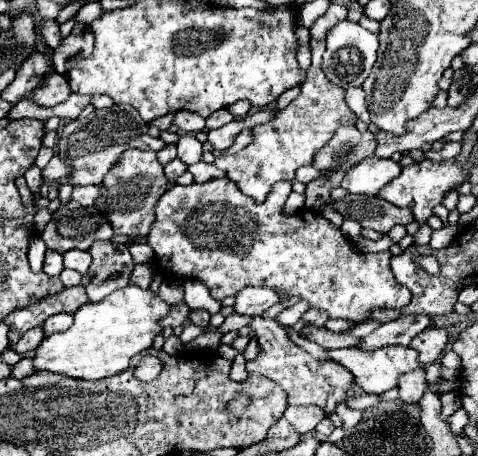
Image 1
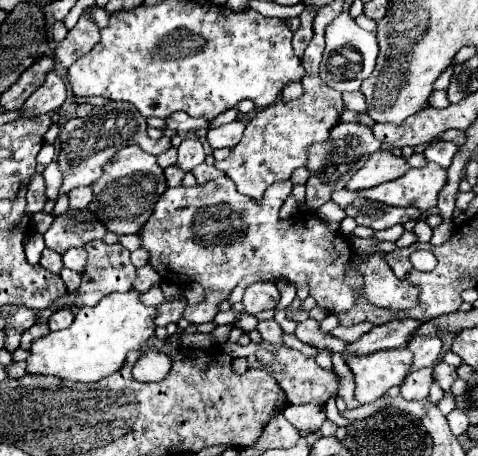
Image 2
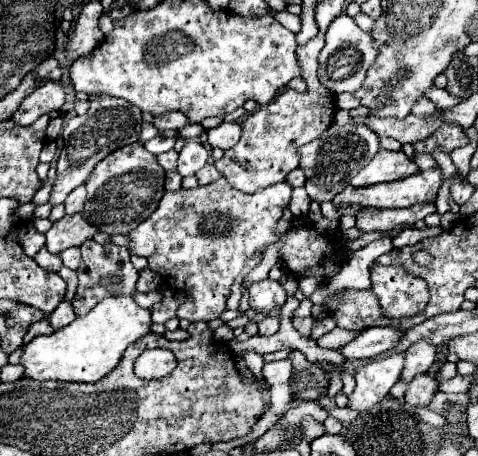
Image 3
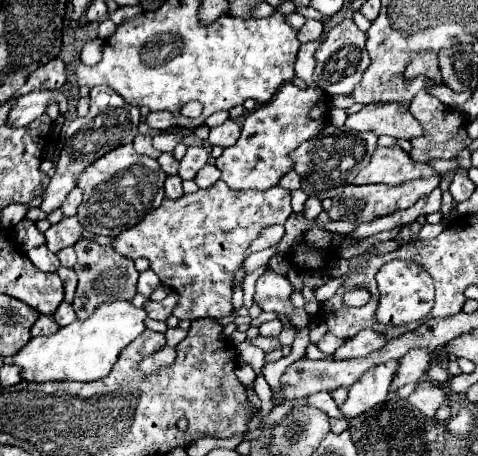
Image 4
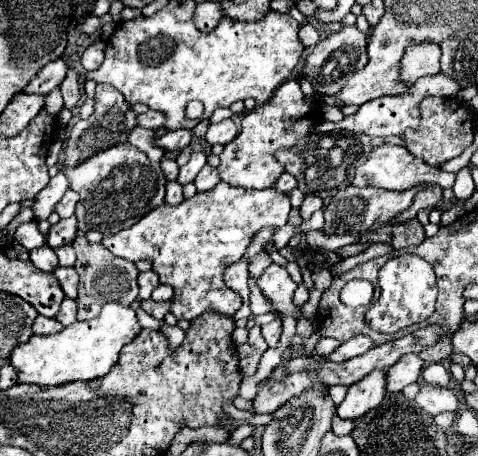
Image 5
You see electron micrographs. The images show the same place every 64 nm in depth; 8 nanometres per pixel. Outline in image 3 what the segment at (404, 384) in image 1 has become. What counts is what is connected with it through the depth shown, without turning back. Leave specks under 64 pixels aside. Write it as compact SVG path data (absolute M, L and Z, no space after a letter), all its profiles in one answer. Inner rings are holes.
M430 374L414 376L414 380L408 382L404 402L410 404L410 406L428 406L436 388L438 388L438 384Z

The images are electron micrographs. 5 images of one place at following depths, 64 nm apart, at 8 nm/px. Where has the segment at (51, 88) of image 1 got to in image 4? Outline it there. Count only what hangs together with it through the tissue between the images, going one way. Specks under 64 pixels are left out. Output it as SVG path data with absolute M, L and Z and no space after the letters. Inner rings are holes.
M34 90L34 92L18 98L18 102L12 106L12 112L8 116L8 124L12 124L12 126L26 126L26 124L30 124L40 114L46 112L50 100L58 102L62 114L66 112L68 100L66 100L66 96L60 90Z

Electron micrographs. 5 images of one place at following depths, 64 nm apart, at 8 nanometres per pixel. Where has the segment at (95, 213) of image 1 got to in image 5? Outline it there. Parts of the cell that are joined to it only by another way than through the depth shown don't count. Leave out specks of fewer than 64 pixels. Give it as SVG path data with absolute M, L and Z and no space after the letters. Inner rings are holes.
M66 218L66 220L60 220L58 224L54 224L46 236L46 244L56 250L60 246L66 246L66 244L72 244L74 238L76 238L76 232L78 232L78 226L76 226L76 218Z

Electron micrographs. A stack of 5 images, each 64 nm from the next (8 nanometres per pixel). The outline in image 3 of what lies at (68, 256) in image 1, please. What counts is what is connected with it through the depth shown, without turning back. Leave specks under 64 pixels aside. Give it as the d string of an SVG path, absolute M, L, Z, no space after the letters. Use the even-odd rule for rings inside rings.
M68 248L68 250L64 250L64 252L60 254L60 258L62 258L62 262L64 262L66 268L78 270L78 264L80 264L80 260L82 260L82 252L80 252L80 248Z

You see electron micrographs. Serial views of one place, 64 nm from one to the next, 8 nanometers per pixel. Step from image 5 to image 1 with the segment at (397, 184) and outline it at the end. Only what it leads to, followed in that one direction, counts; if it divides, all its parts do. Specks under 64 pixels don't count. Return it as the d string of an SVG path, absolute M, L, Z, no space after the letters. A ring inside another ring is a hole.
M372 156L348 168L340 186L352 194L378 196L378 190L382 190L388 182L392 182L400 172L402 168L398 166L398 162Z

